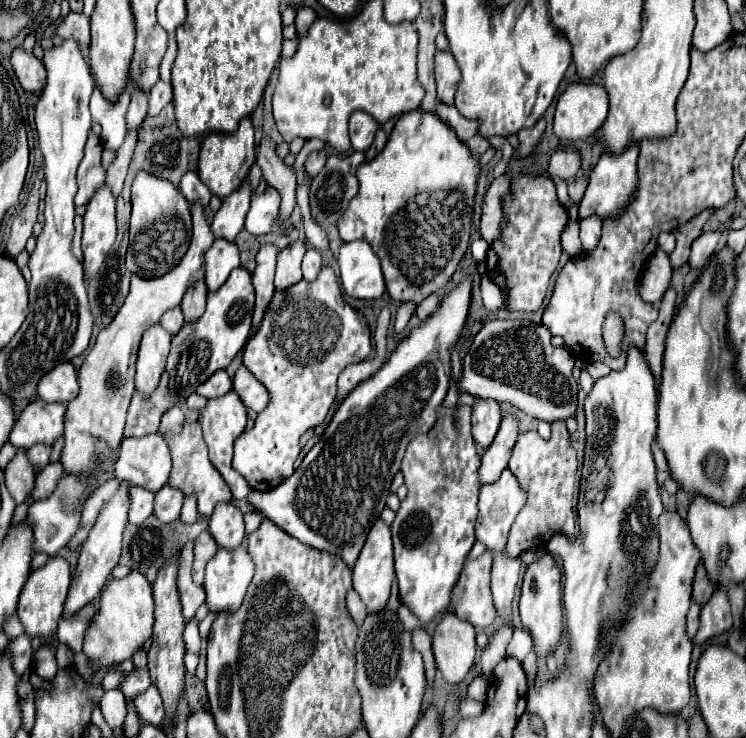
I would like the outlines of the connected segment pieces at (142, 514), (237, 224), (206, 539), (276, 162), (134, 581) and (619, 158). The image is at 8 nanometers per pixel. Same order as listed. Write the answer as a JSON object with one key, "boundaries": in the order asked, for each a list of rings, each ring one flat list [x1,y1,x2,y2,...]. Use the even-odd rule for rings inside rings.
{"boundaries":[[[130,488,130,522,142,524,154,512,154,492,144,488]],[[244,182,234,194,222,200,222,206,214,214,214,220,212,220,212,234,216,238,234,242,238,232,244,228,244,218,250,208,250,196,252,196,250,184]],[[208,531,202,532,194,544,194,561,192,577,196,584,202,584,204,580,204,568,206,562,218,552,218,545]],[[268,134,262,136,262,142,260,142,256,152,258,152,258,160,256,162,262,168,264,178,282,196,280,220,278,220,278,224,280,224,292,214,292,210,296,206,296,174,294,174,292,166,286,166,284,160,278,156,276,142]],[[132,570,126,578,110,580,100,596,100,606,96,612,94,622,88,626,84,636,84,654,90,660,100,662,102,666,110,666,112,662,122,662,132,658,136,650,140,650,152,638,152,624,154,624,154,600,152,600,152,584,146,580,144,574],[94,646,94,650,102,652,86,652]],[[632,144,632,148,626,148,620,154,608,152,604,150,596,168,590,174,590,184,588,190,584,194,584,198,578,204,578,216,600,216,602,220,620,214,620,210,624,210,624,206,630,204,630,196,636,190,636,158,638,158,638,144]]]}

